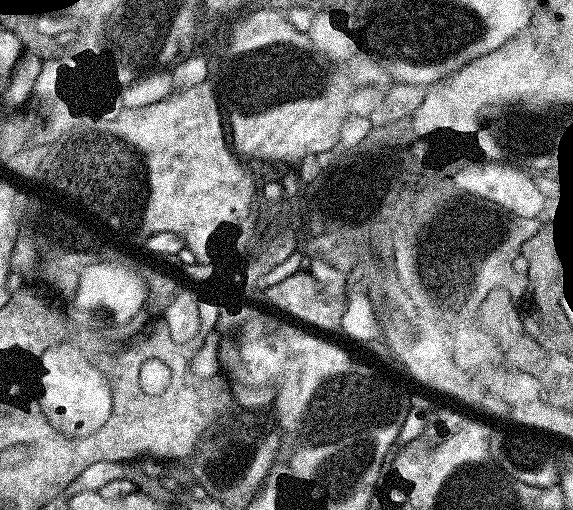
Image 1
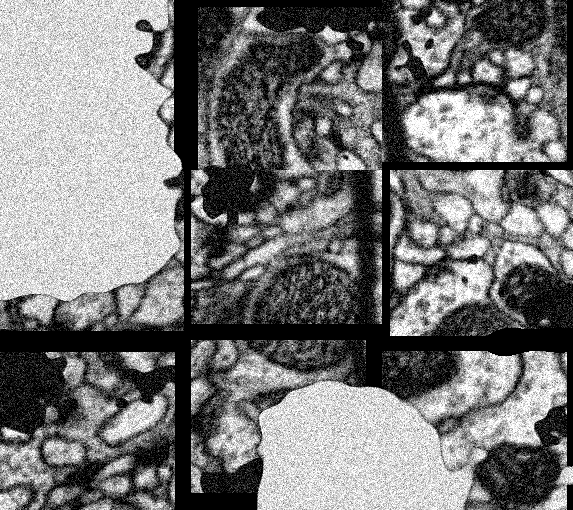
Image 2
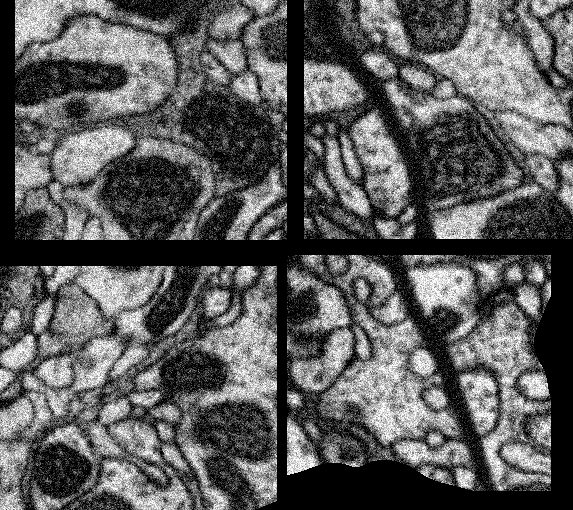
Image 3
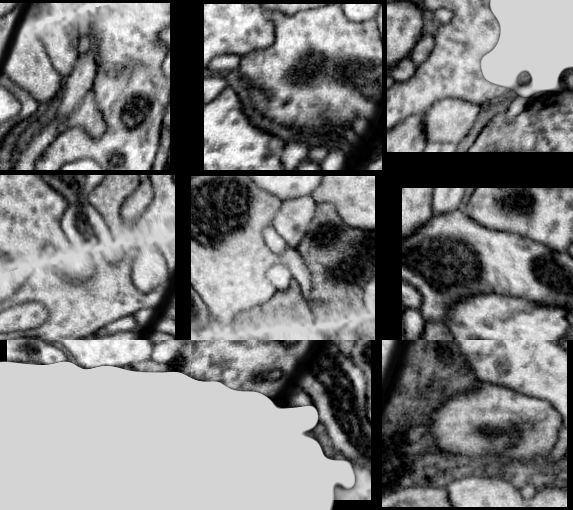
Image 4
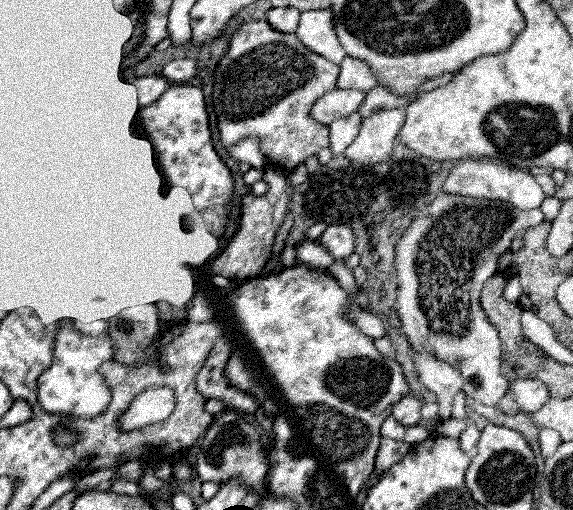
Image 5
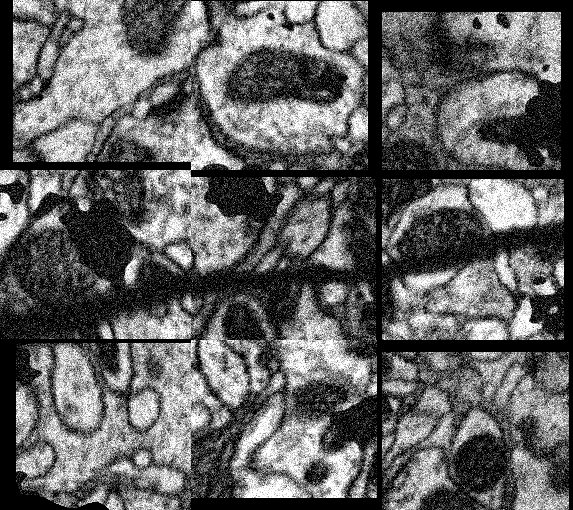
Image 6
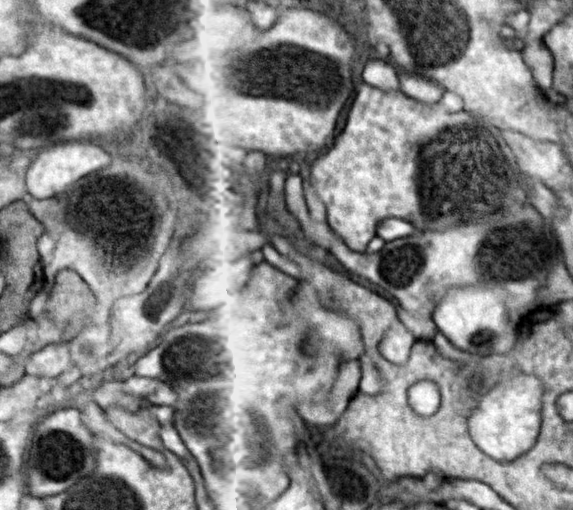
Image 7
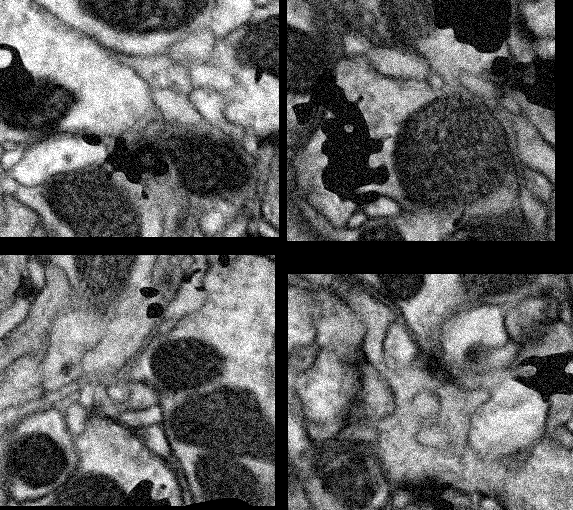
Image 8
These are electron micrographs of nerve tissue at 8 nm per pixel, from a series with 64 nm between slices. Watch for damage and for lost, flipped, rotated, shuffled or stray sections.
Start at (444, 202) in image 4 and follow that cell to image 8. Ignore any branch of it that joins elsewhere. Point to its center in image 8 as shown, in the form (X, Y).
(539, 185)

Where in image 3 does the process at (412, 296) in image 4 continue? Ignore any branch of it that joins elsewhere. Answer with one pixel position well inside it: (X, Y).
(512, 274)

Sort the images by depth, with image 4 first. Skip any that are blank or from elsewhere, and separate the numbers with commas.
4, 6, 3, 7, 1, 8, 5, 2

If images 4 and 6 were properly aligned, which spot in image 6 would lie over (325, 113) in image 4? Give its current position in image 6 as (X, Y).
(282, 119)

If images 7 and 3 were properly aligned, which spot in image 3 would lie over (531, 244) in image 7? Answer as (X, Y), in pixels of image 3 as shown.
(539, 224)

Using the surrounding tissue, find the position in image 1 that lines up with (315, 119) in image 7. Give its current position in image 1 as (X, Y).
(252, 121)

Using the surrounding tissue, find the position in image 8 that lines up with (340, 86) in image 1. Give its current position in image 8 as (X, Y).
(219, 56)

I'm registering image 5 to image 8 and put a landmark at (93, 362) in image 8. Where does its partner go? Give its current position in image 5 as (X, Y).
(450, 377)

